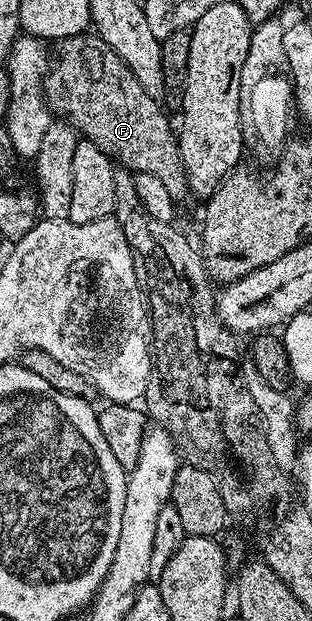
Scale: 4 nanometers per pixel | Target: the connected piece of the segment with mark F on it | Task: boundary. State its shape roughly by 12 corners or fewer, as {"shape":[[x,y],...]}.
{"shape":[[93,33],[58,40],[54,116],[188,196],[178,134]]}

